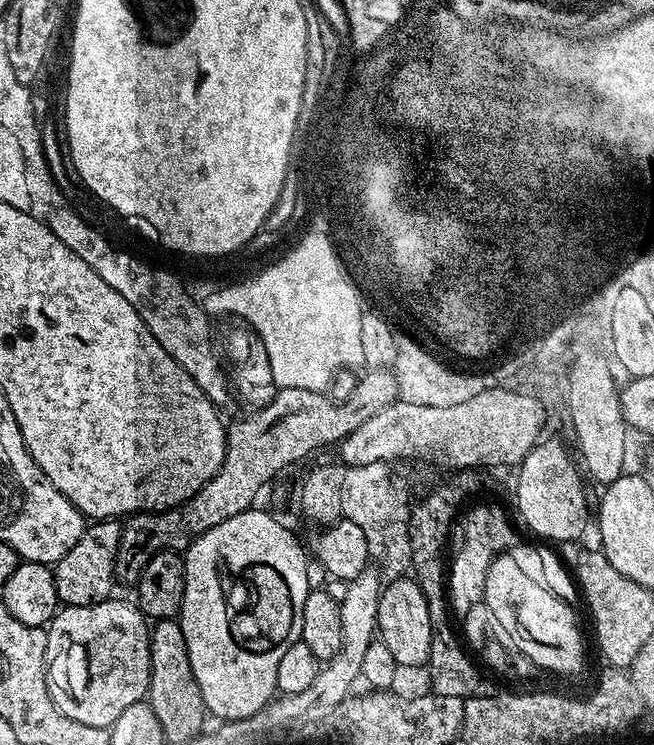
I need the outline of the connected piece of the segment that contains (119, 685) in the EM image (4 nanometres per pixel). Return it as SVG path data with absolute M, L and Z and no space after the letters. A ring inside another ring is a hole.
M109 598L88 605L61 607L47 625L44 642L46 690L54 706L58 706L58 710L62 710L66 718L74 718L74 722L82 722L82 726L111 729L112 723L118 718L118 714L122 714L122 710L126 710L126 706L139 704L147 697L152 669L149 635L149 621L139 607L132 602L127 604L124 600ZM72 644L80 648L85 662L88 663L88 681L85 682L84 688L72 688Z

